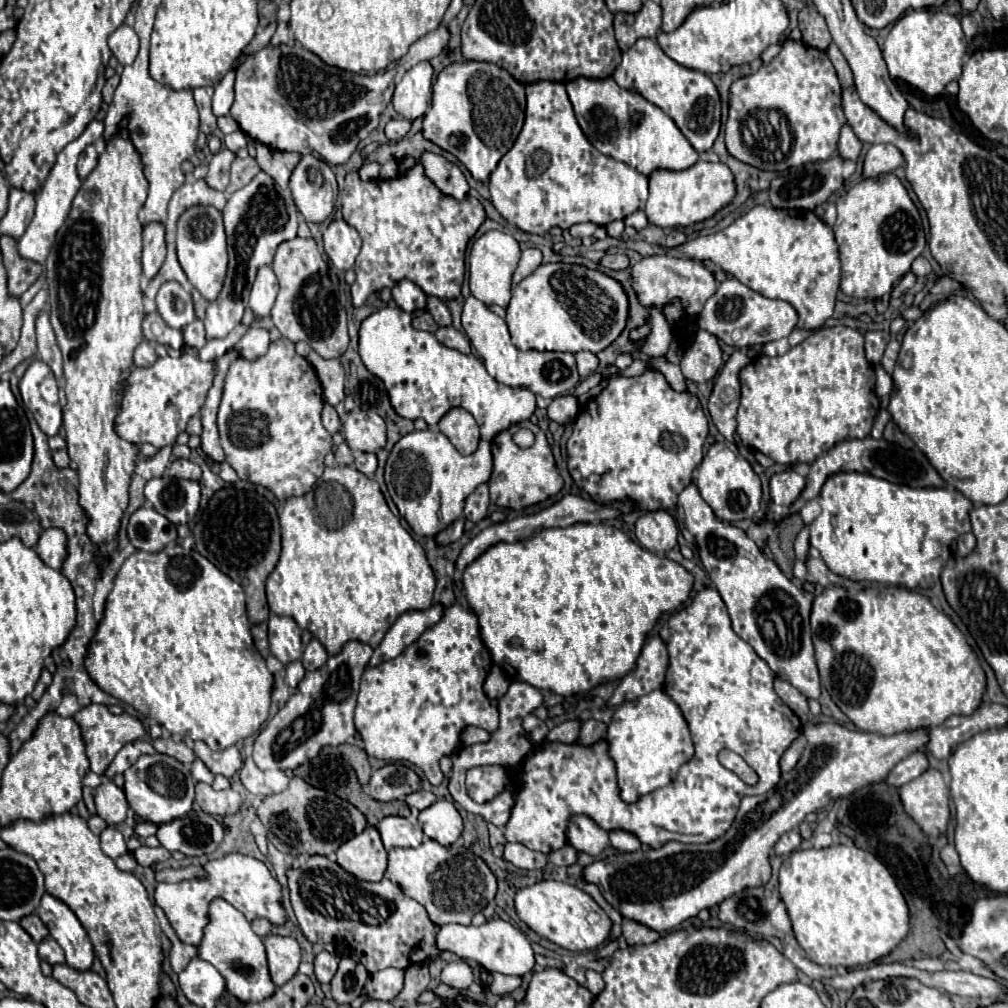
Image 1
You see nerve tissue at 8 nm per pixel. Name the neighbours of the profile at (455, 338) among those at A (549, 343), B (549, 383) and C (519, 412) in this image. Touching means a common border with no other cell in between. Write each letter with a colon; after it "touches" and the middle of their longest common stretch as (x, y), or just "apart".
A: apart
B: touches (469, 341)
C: touches (450, 347)

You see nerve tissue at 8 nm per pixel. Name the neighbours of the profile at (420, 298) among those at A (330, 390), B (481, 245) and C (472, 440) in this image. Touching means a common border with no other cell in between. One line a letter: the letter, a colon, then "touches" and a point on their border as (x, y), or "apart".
A: apart
B: apart
C: apart

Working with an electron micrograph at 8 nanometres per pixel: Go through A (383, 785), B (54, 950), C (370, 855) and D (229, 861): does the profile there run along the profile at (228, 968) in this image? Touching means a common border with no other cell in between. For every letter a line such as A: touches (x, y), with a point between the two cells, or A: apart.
A: apart
B: apart
C: apart
D: touches (209, 918)

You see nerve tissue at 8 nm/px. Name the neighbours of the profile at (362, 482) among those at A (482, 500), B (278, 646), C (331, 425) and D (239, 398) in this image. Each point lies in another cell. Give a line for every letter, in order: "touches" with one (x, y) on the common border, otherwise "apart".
A: apart
B: touches (289, 617)
C: apart
D: touches (308, 491)

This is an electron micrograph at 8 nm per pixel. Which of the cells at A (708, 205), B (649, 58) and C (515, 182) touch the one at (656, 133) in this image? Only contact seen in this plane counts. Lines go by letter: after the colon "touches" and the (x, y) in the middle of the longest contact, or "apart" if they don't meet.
A: touches (673, 170)
B: touches (658, 108)
C: touches (592, 144)

